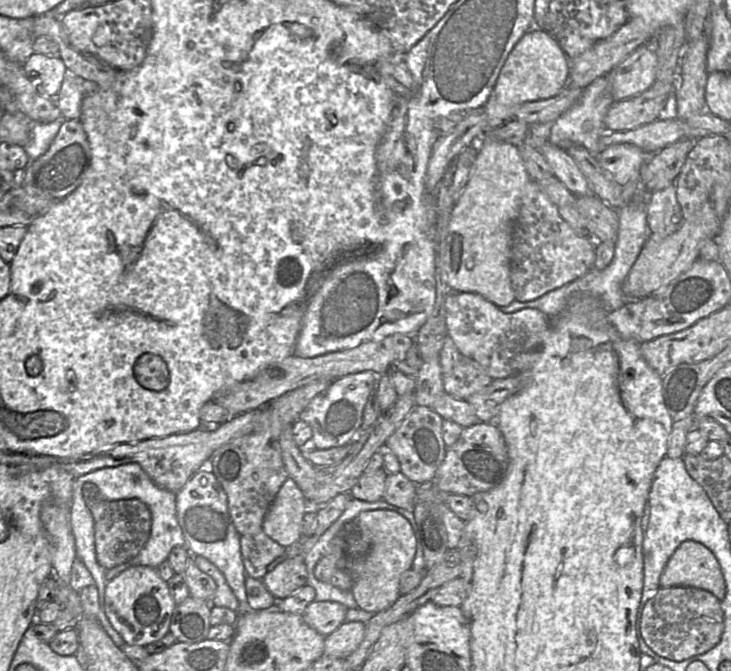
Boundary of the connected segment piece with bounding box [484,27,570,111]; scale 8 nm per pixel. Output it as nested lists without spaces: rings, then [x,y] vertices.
[[[532,28],[508,56],[484,109],[487,111],[489,107],[509,107],[555,97],[568,83],[569,71],[569,58],[559,43],[547,32]]]

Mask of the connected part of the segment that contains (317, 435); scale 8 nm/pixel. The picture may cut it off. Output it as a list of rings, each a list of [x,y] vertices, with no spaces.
[[[362,371],[343,376],[332,381],[325,391],[312,398],[299,415],[299,419],[312,429],[308,446],[323,450],[350,443],[359,432],[365,404],[370,394],[377,390],[380,375],[373,371]]]

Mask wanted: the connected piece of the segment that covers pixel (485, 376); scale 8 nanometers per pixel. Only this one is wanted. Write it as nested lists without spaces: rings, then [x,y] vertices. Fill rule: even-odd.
[[[462,354],[453,369],[442,374],[444,392],[463,400],[481,391],[492,380],[493,378],[478,362]]]

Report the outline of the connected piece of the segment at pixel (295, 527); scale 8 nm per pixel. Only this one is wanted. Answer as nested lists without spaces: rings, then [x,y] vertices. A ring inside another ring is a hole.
[[[289,477],[280,487],[263,520],[262,531],[272,540],[289,547],[301,536],[300,528],[308,502]]]

